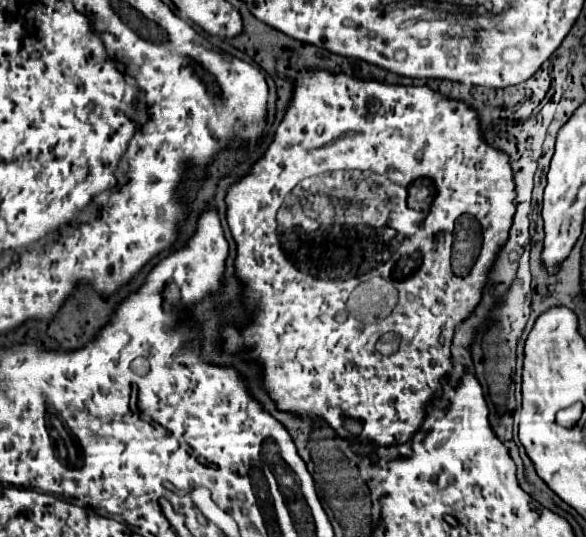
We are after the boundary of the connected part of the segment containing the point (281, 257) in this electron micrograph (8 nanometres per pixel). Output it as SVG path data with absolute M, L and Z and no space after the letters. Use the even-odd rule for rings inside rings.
M304 71L304 73L302 73L302 77L298 77L298 81L296 81L296 91L294 91L294 97L292 97L292 103L290 103L290 107L288 107L288 111L286 111L286 115L284 115L284 119L282 119L282 123L280 123L280 125L278 125L278 129L276 129L276 139L274 139L274 141L272 141L272 145L270 145L270 147L268 147L268 151L266 151L266 153L264 153L264 157L262 157L262 159L260 159L260 161L258 161L258 163L256 163L256 165L254 165L254 167L252 167L252 171L250 171L250 173L248 173L248 175L246 175L246 177L244 177L244 179L242 179L242 181L238 181L238 183L236 183L236 187L234 187L234 189L232 189L232 191L230 191L230 193L228 193L228 197L226 197L226 203L228 203L228 225L230 225L230 231L232 231L232 237L234 237L234 241L236 241L236 245L238 245L238 255L236 255L236 273L238 273L238 275L240 275L240 279L242 279L242 281L244 281L244 283L246 283L246 287L248 287L248 291L250 291L250 293L246 293L246 297L244 297L244 299L246 299L246 307L248 307L248 309L256 309L256 313L254 313L254 323L252 323L252 325L250 325L250 327L248 327L248 329L246 329L246 331L240 331L240 333L238 333L238 329L234 329L234 327L226 327L226 329L224 329L224 339L226 339L226 345L224 345L224 347L226 347L226 351L228 351L228 353L238 353L238 349L242 349L242 347L252 347L252 353L250 353L250 357L252 357L252 359L256 359L256 361L258 361L258 363L262 363L262 365L264 365L264 387L266 387L266 389L268 389L268 393L270 393L270 397L272 397L272 399L274 399L274 401L276 401L276 405L278 405L278 409L282 409L282 411L292 411L292 413L300 413L300 415L306 415L306 413L314 413L314 415L316 415L316 417L322 417L322 419L324 419L324 421L326 421L326 423L328 423L328 425L330 425L330 427L332 427L332 429L336 429L336 431L338 431L338 435L340 435L340 437L350 437L350 433L348 433L348 431L346 431L346 427L344 427L344 419L346 419L346 417L350 417L350 419L356 419L356 421L360 421L360 423L362 423L362 431L360 431L360 433L358 433L358 435L360 435L360 437L366 437L366 439L374 439L374 443L406 443L406 441L408 441L408 439L410 439L410 437L412 437L412 433L414 433L414 429L416 429L416 427L418 427L418 425L420 425L420 421L422 421L422 417L424 417L424 403L428 403L428 399L430 399L430 397L432 397L432 395L434 395L434 391L436 391L436 387L438 387L438 385L440 385L440 383L438 383L438 381L440 381L440 377L442 377L442 375L444 375L444 371L448 371L448 369L450 369L450 341L452 341L452 335L454 335L454 329L456 329L456 323L458 323L458 321L462 321L462 319L464 319L464 317L468 317L468 315L470 315L470 313L472 313L472 309L474 309L474 307L476 307L476 305L478 305L478 301L480 301L480 295L482 295L482 287L484 287L484 283L486 283L486 265L492 265L492 263L494 263L494 255L496 255L496 253L498 253L498 249L500 249L500 247L502 247L502 241L506 241L506 239L508 239L508 229L510 229L510 225L512 225L512 215L514 215L514 203L512 203L512 201L514 201L514 179L512 179L512 169L510 169L510 163L508 163L508 157L506 157L506 155L504 155L504 153L502 153L502 157L498 157L498 153L502 153L502 151L496 151L496 149L492 149L492 147L490 147L490 145L486 145L486 143L484 143L484 141L482 141L482 139L480 139L480 129L478 129L478 115L476 115L476 113L474 113L474 111L472 111L472 109L470 109L470 107L468 107L468 105L466 105L466 103L462 103L462 101L452 101L452 99L446 99L446 97L442 97L442 95L440 95L440 93L436 93L436 91L432 91L432 89L428 89L428 87L396 87L396 85L386 85L386 83L378 83L378 81L360 81L360 79L354 79L354 77L346 77L346 75L342 75L342 73L340 73L340 75L332 75L332 73L328 73L328 71L312 71L312 73L310 73L310 71ZM372 103L374 103L374 105L378 105L378 109L376 109L376 113L372 113L372 115L370 115L370 111L368 111L368 105L372 105ZM432 135L442 135L442 143L446 143L446 149L444 149L444 145L442 145L442 147L440 147L440 149L426 149L426 137L432 137ZM422 177L428 177L428 179L432 179L432 181L434 181L434 187L436 187L436 197L434 197L434 201L432 201L432 205L430 205L430 211L428 211L428 215L426 215L426 219L424 219L424 225L422 225L422 223L420 223L420 221L422 221L422 217L424 217L424 215L422 215L422 213L418 213L418 211L414 211L414 209L410 209L410 207L408 207L408 189L406 189L406 187L408 187L408 185L412 185L412 183L414 183L414 181L416 181L416 179L422 179ZM456 221L458 221L458 223L466 223L466 221L470 221L470 223L478 223L478 227L480 227L480 235L482 235L482 243L480 243L480 255L478 255L478 257L476 257L476 261L474 261L474 265L472 265L472 267L470 267L470 269L466 269L466 265L462 265L462 257L466 257L466 249L472 249L472 247L470 247L470 245L472 245L472 243L470 243L470 237L468 237L468 247L466 247L466 245L462 245L462 247L460 247L460 267L464 267L464 277L460 277L460 275L456 275L456 273L454 273L454 269L456 269L456 271L458 271L458 267L456 267L456 259L454 259L454 225L456 225ZM380 239L382 239L382 241L386 241L386 239L404 239L404 243L402 243L402 245L400 245L400 247L398 247L398 249L394 249L394 251L390 251L390 249L388 249L388 247L384 247L384 245L376 245L376 243L380 243ZM370 275L380 275L380 277L384 277L384 279L386 279L386 281L394 281L394 287L396 287L396 289L398 289L398 295L400 295L400 297L398 297L398 305L396 305L396 309L394 309L394 315L390 315L390 319L388 319L388 321L386 321L386 319L384 319L384 321L382 321L382 323L374 323L374 325L376 325L376 329L370 329L370 331L368 331L368 329L360 329L360 321L354 321L354 319L352 319L352 317L348 317L348 313L346 313L346 301L348 301L348 297L346 297L346 299L342 299L342 297L340 297L340 293L346 293L346 295L348 295L348 293L350 293L350 291L352 291L352 289L354 289L354 287L356 287L356 285L358 285L358 283L360 283L360 281L366 281L366 277L370 277ZM388 331L396 331L396 333L400 333L400 337L402 337L402 343L400 343L400 349L398 349L398 351L396 351L396 353L394 353L394 355L390 355L390 357L384 357L384 355L380 355L380 353L378 353L378 351L376 351L376 349L374 349L374 345L376 345L376 341L378 341L378 337L380 337L380 335L382 335L382 333L388 333Z

